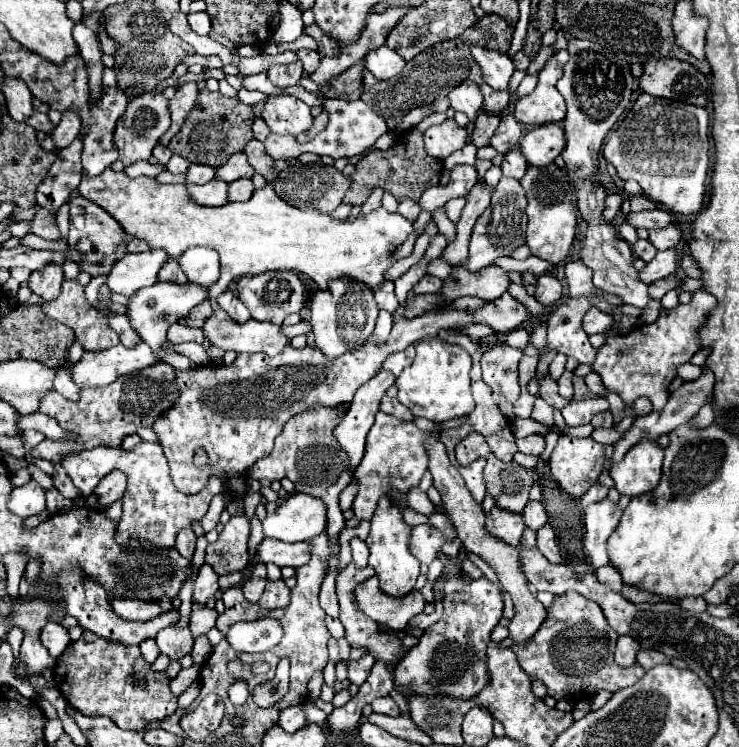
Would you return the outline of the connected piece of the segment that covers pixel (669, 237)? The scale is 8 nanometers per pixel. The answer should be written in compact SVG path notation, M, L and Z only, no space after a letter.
M675 224L665 226L665 228L657 228L657 230L649 230L649 240L653 242L653 246L657 250L667 250L671 246L677 246L681 240L681 232Z

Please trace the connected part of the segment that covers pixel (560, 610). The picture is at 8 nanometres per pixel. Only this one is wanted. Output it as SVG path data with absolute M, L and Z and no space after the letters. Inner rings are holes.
M577 592L557 596L547 608L547 618L523 648L513 648L521 668L533 678L547 686L547 694L555 700L577 702L597 694L599 690L617 692L633 686L645 670L641 666L621 668L613 662L617 632L605 620L601 608Z

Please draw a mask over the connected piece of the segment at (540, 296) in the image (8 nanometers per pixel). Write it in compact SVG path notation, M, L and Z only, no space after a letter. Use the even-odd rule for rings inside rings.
M541 274L537 278L537 286L535 286L535 298L545 304L545 306L551 306L555 304L559 298L563 296L563 284L551 276L551 274Z

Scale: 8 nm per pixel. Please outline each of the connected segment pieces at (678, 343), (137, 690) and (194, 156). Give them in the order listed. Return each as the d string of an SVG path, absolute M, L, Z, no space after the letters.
M697 290L693 292L689 304L679 304L677 308L669 310L667 316L659 316L659 320L653 324L637 324L625 336L609 332L607 342L597 352L593 370L599 372L603 384L617 392L623 400L633 402L639 396L647 396L653 404L653 410L663 409L670 396L667 388L677 374L677 366L689 362L699 350L699 328L705 324L715 306L717 300L713 294Z
M83 632L77 642L71 642L55 666L55 686L73 708L85 716L107 716L123 730L144 730L149 722L163 720L177 710L177 696L171 692L169 682L171 678L167 674L151 670L139 646L123 646L93 632Z
M201 90L197 96L197 104L189 112L185 124L181 126L181 132L173 136L169 142L169 148L173 154L179 154L187 158L189 162L207 164L211 168L219 168L233 156L235 152L241 152L243 146L253 138L253 108L243 104L237 98L227 98L221 92Z

